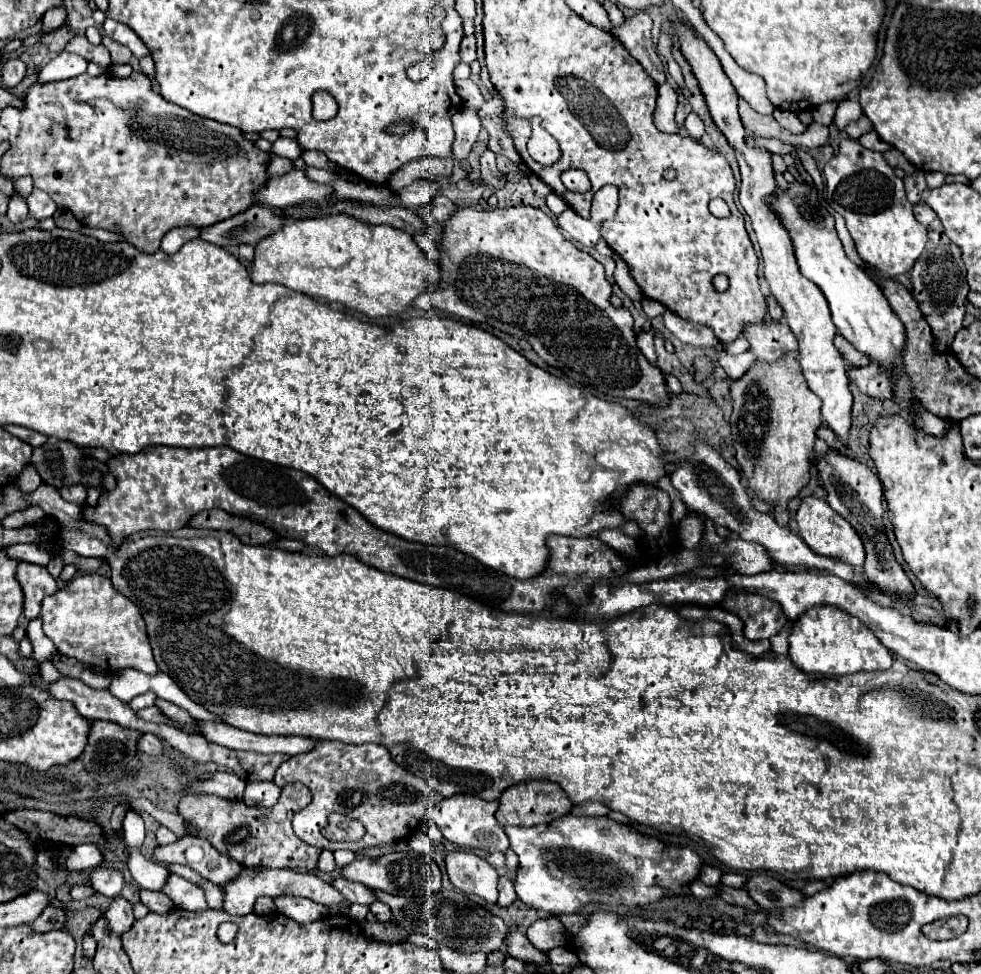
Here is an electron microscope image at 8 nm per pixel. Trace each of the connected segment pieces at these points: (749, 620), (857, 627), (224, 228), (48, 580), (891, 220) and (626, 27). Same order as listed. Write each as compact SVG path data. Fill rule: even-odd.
M728 594L722 608L738 614L744 620L744 636L748 640L770 638L780 632L780 626L788 622L784 618L780 604L758 594Z
M814 606L804 612L788 636L788 656L796 668L806 674L844 676L860 670L886 670L892 666L892 654L882 642L858 620L836 610L836 606Z
M252 206L238 216L218 222L216 226L204 228L200 238L216 246L256 244L266 234L280 230L282 224L284 224L284 216L278 216L274 210L264 206Z
M20 562L16 568L16 580L24 592L24 616L28 620L38 618L40 602L46 594L54 594L58 590L56 580L48 574L44 566Z
M842 138L838 154L834 154L824 166L824 178L826 200L844 216L860 258L890 278L908 272L924 250L926 230L914 218L912 204L906 200L904 184L884 156L864 148L858 140Z
M642 12L632 18L626 18L622 26L614 26L612 34L644 66L644 70L656 84L664 84L664 66L652 46L650 28L652 28L652 18Z

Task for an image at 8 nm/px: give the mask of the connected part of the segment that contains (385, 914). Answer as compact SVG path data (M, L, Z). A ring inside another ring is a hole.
M372 902L372 904L370 904L370 912L372 912L380 922L392 920L392 910L390 910L384 902Z

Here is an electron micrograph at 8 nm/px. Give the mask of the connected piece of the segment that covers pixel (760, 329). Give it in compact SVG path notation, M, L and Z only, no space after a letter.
M768 316L760 324L746 324L742 336L750 344L748 352L752 352L762 362L778 360L784 352L796 352L796 338L792 330Z

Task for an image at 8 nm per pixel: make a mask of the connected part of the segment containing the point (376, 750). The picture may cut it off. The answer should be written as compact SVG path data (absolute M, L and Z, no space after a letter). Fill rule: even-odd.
M318 740L310 752L292 756L278 768L274 782L278 786L302 782L310 788L312 806L306 806L302 812L294 816L296 836L308 844L328 848L332 852L340 848L356 852L368 846L378 846L394 840L408 840L424 822L426 812L430 808L430 798L434 796L434 790L428 786L428 782L412 774L410 770L398 766L384 746L352 746L338 740ZM330 812L340 812L360 820L366 826L364 838L356 842L326 840L320 830L326 826L326 818Z

